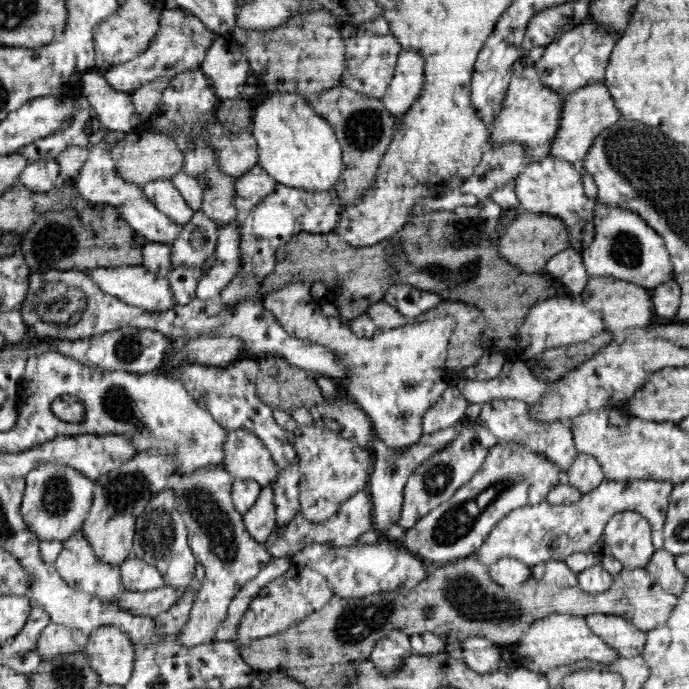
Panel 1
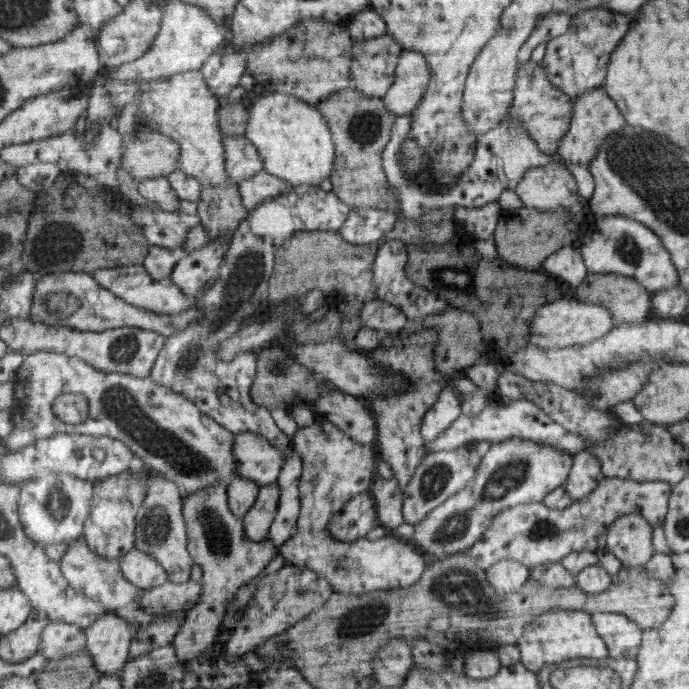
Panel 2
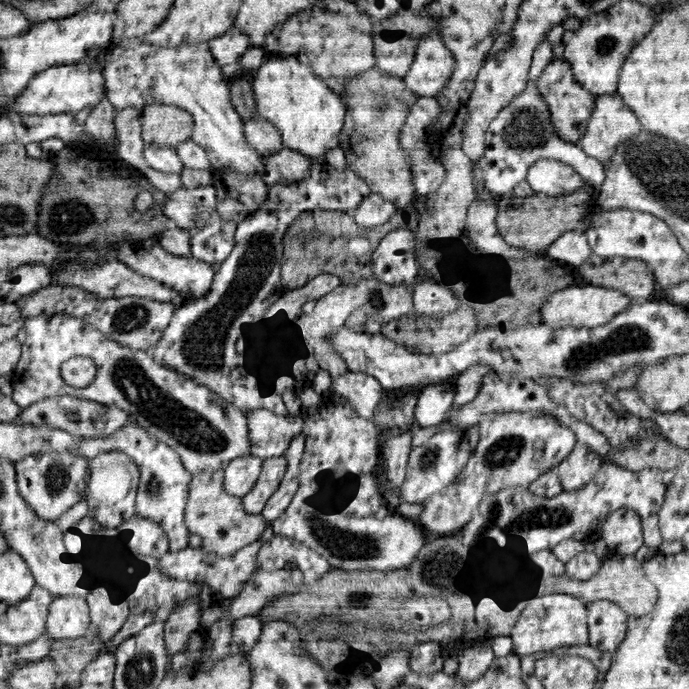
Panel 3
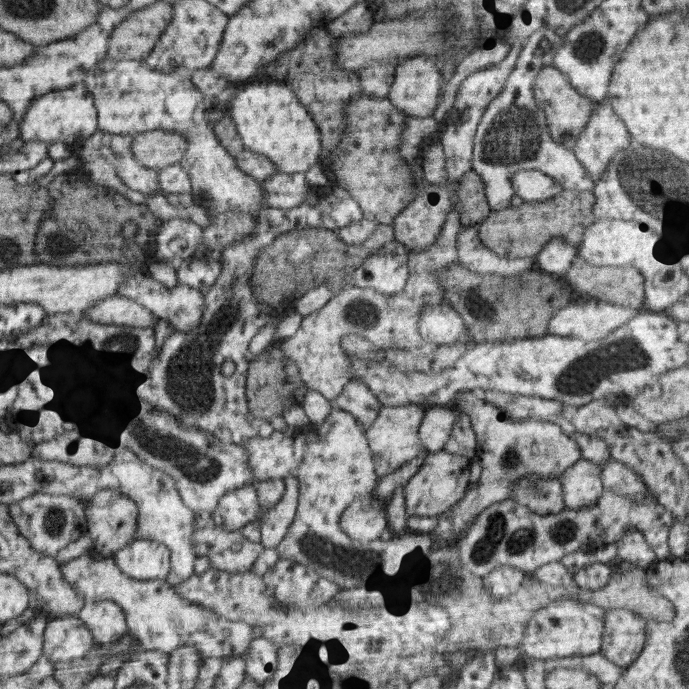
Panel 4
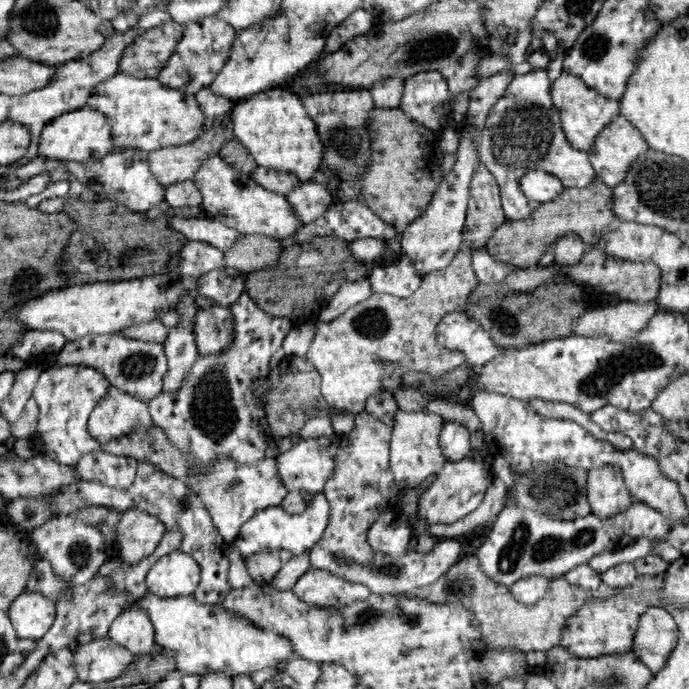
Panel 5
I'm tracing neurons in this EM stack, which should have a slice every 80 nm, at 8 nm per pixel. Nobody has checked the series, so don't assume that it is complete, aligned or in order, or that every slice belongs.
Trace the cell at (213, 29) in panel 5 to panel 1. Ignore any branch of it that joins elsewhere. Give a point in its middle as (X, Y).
(183, 43)

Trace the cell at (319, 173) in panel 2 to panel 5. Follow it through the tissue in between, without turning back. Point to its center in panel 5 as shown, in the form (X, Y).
(274, 125)

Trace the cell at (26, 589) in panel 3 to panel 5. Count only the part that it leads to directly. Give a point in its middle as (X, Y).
(32, 614)

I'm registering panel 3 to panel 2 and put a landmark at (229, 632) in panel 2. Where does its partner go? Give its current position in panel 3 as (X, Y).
(220, 603)

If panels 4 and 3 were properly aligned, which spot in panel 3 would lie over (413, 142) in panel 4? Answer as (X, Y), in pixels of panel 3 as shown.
(428, 126)

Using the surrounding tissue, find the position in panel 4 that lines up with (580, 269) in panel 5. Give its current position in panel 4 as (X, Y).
(564, 267)

